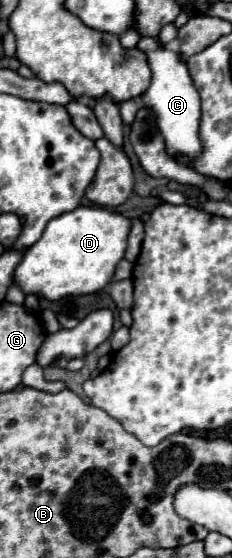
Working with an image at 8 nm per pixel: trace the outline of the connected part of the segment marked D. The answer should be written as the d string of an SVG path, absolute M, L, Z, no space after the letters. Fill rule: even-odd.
M78 206L68 214L60 214L48 222L42 238L28 248L24 260L16 268L16 282L22 286L24 292L40 294L48 300L60 300L64 296L80 296L80 294L94 294L106 288L112 282L114 270L118 262L124 258L128 246L132 220L122 216L120 212L110 212L100 206Z

